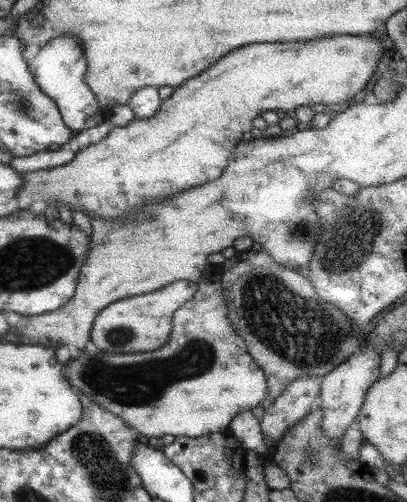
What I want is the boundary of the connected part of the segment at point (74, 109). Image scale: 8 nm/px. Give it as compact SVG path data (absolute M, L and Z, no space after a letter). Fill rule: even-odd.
M62 36L50 40L32 60L26 60L26 64L32 70L31 75L36 86L56 105L64 126L74 134L98 126L105 120L106 114L83 81L84 58L80 54L80 48L76 48L74 38Z

